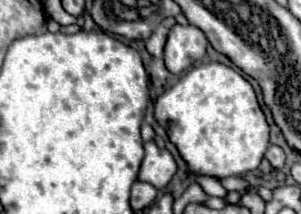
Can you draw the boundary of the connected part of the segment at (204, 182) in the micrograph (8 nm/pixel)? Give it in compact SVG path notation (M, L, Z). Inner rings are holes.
M194 176L194 182L200 184L200 188L208 194L208 196L218 196L218 198L224 198L226 196L226 190L218 184L218 180L210 178L210 176Z

